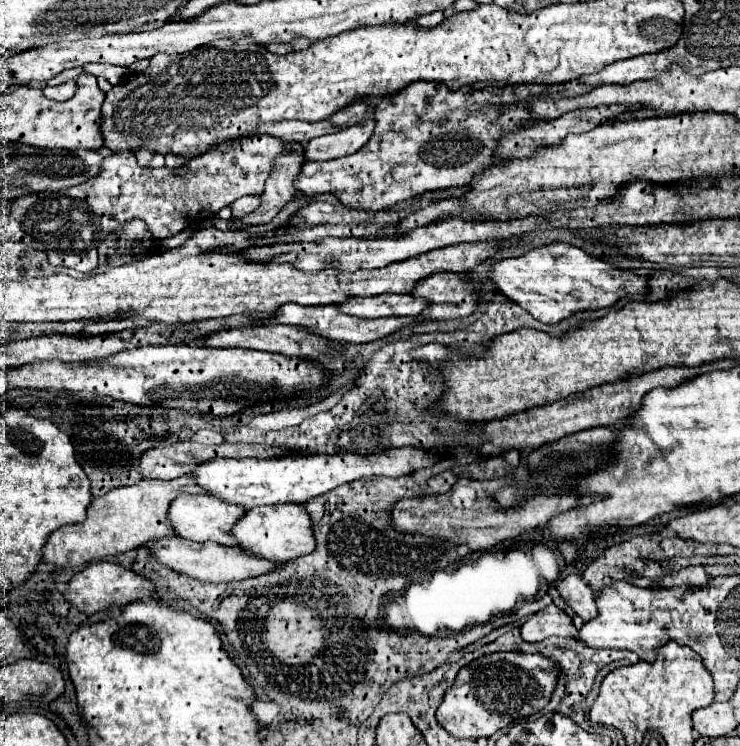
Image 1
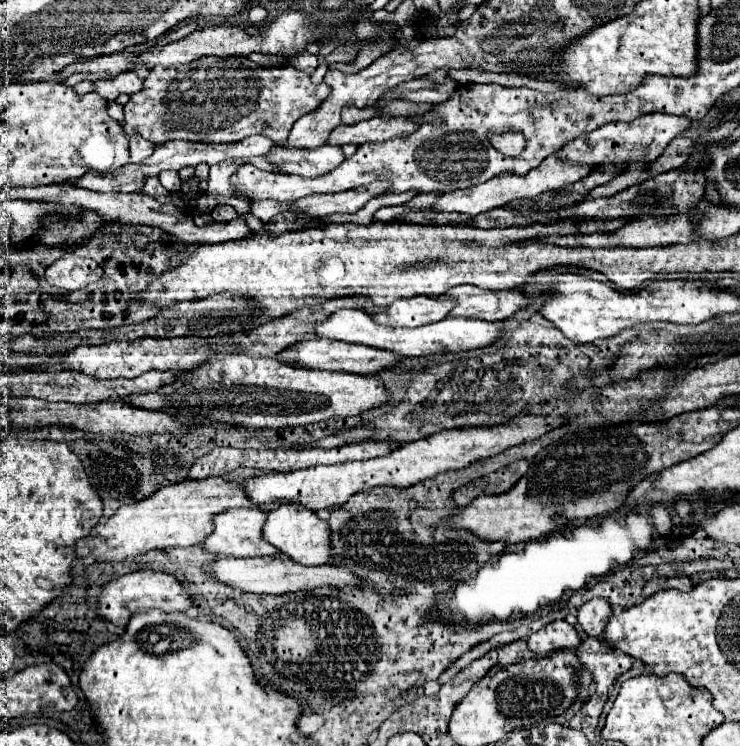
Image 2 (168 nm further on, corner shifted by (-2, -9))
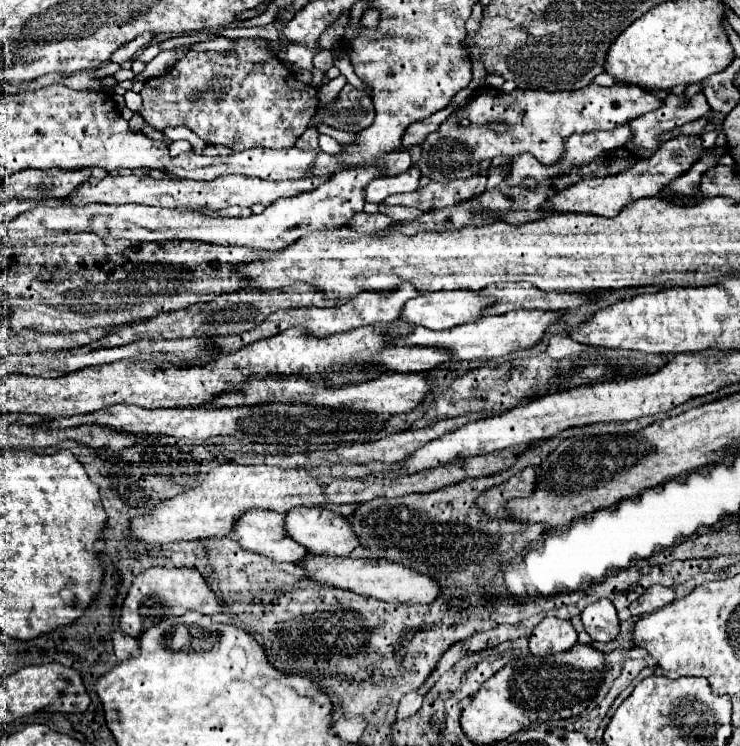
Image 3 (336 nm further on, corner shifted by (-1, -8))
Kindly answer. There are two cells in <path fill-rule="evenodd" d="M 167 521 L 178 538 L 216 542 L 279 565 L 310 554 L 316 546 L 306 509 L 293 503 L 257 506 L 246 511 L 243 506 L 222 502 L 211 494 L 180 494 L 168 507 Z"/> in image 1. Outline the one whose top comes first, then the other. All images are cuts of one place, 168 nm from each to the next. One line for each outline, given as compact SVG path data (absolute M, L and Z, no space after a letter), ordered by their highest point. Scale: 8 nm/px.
M180 494L168 507L167 521L178 538L199 543L211 541L233 547L234 541L229 531L233 523L237 522L245 512L247 511L243 506L222 502L211 494Z
M293 503L251 508L233 523L229 533L234 541L233 549L279 565L310 554L316 546L306 509L303 505Z

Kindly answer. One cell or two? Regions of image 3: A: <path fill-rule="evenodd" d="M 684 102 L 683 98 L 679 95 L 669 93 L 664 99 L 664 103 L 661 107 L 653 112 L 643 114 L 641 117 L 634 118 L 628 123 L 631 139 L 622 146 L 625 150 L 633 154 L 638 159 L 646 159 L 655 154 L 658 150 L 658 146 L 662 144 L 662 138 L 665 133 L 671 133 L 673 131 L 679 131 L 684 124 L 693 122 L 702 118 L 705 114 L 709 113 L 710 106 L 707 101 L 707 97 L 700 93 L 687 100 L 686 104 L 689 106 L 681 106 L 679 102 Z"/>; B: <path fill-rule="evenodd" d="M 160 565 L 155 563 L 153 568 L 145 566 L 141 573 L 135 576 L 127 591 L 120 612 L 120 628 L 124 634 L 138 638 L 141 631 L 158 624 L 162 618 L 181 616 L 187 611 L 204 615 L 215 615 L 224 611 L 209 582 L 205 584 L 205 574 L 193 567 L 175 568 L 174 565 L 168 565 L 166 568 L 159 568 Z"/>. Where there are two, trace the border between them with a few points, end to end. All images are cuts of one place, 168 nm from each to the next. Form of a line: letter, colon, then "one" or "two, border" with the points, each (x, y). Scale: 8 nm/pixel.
A: one
B: one

